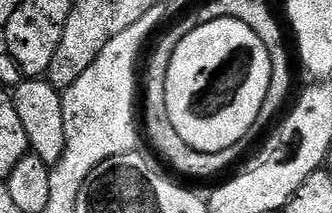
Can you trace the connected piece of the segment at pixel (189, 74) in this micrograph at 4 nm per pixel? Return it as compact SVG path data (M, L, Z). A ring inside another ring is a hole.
M219 18L210 24L202 24L190 32L174 48L170 68L166 72L166 112L170 112L170 124L174 124L178 136L190 144L190 148L202 152L222 152L234 144L244 142L251 130L257 129L258 112L266 100L266 92L272 87L272 65L266 44L258 40L246 24L233 18Z

